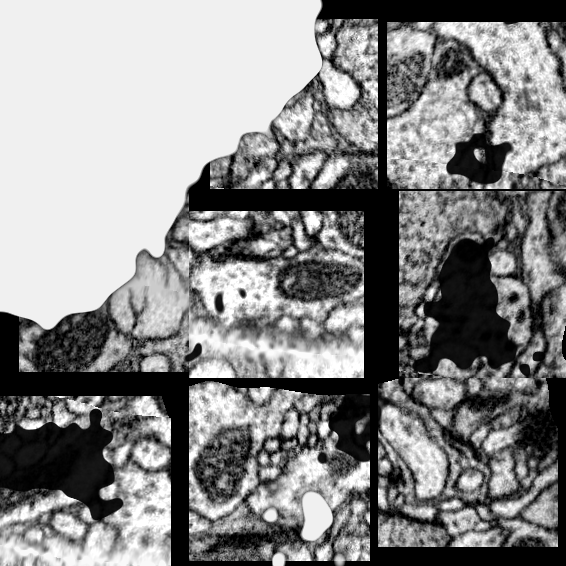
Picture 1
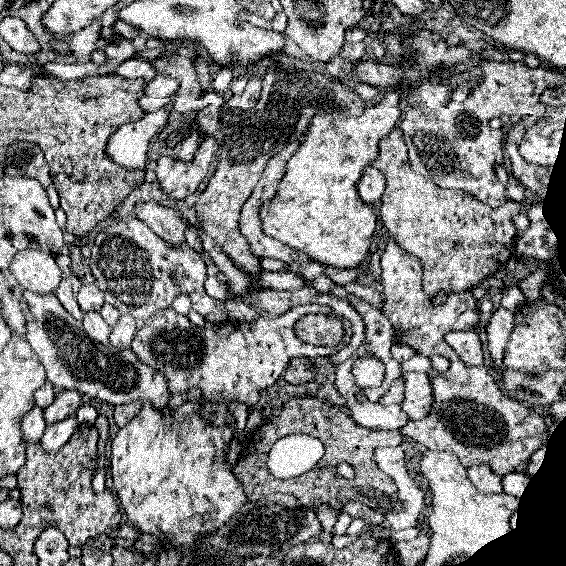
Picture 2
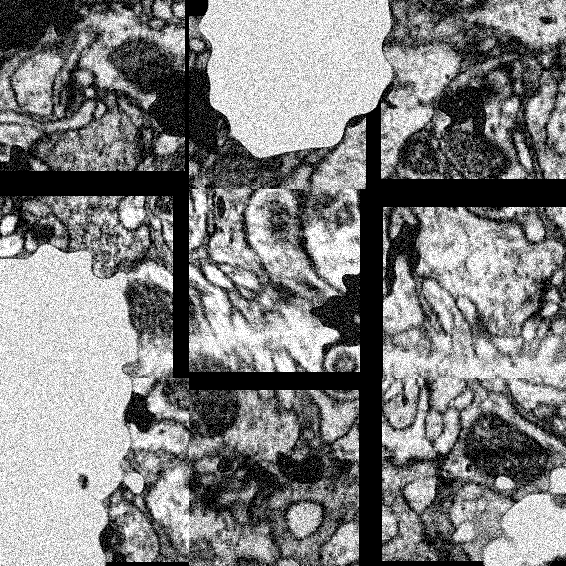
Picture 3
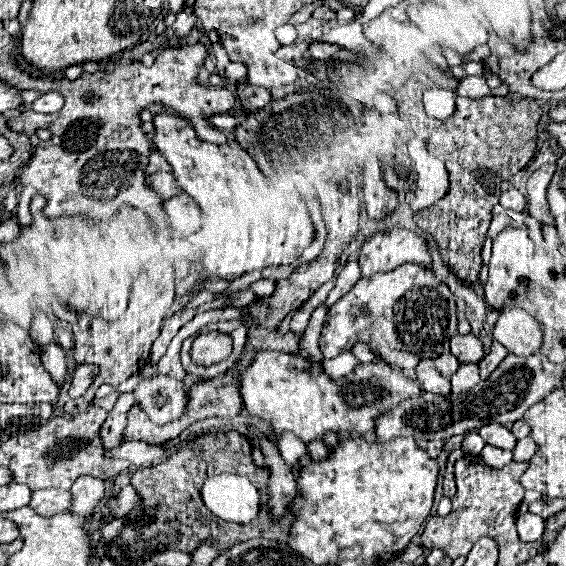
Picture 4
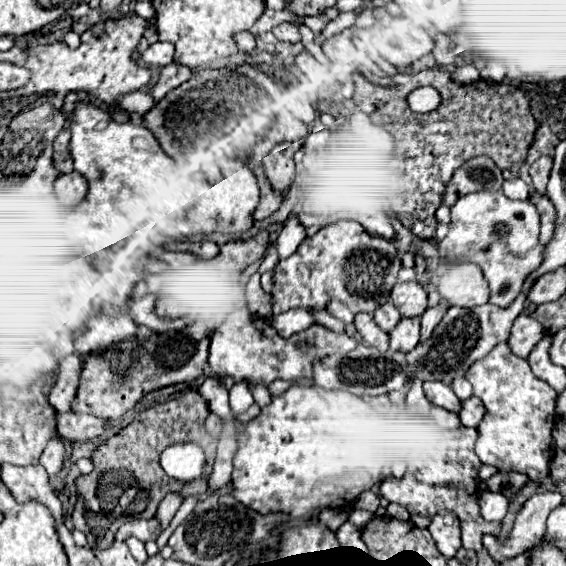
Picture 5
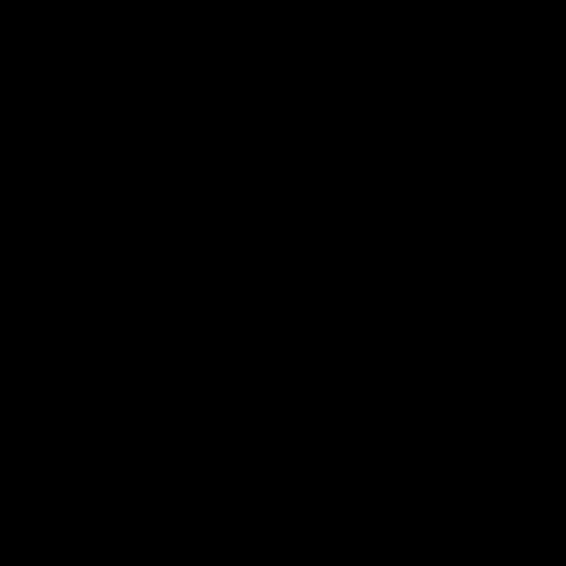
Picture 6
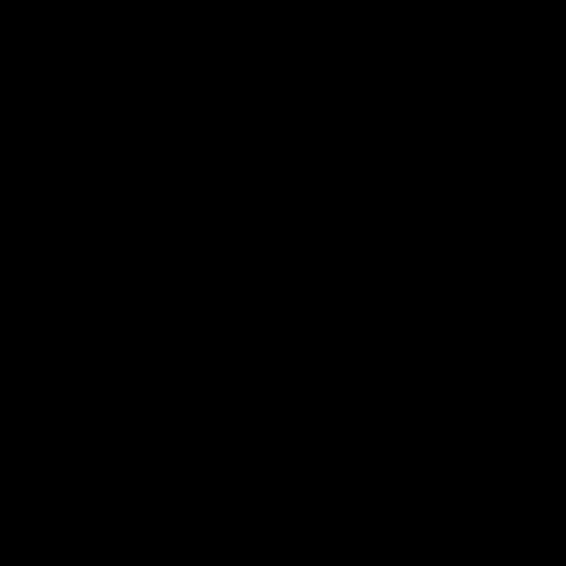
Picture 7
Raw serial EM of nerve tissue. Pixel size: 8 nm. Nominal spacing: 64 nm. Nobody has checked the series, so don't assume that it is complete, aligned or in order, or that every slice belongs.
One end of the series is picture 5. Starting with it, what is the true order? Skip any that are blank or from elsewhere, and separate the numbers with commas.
5, 4, 2, 1, 3

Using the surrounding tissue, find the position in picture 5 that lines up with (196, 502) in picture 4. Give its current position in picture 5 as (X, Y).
(156, 470)

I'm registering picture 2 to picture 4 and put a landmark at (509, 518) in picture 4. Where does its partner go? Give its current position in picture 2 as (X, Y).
(30, 508)

